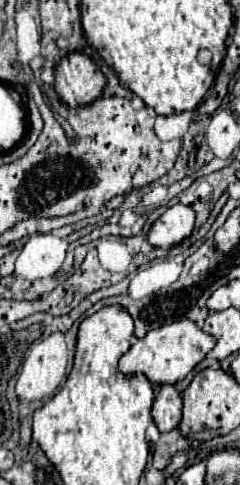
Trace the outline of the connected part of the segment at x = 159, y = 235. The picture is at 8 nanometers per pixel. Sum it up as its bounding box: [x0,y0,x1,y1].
[148,204,194,248]

